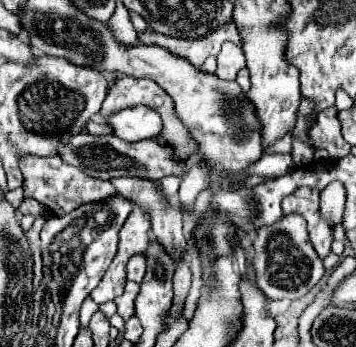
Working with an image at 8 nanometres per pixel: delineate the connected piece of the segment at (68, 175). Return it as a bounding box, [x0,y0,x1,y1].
[20,155,116,215]

